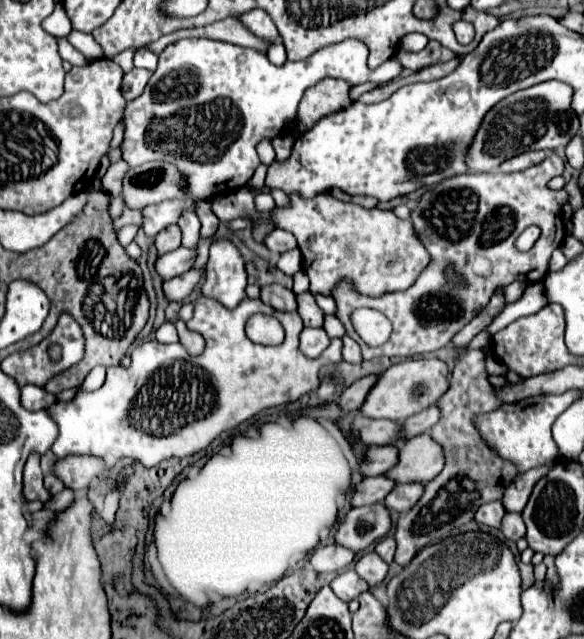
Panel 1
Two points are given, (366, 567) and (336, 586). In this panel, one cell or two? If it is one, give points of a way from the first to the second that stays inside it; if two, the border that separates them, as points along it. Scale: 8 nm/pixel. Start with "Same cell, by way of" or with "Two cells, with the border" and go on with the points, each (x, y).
Two cells, with the border (352, 567), (372, 589)

